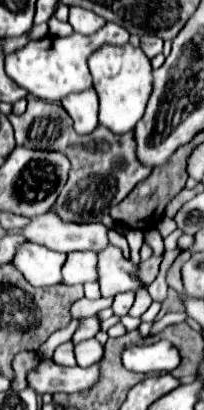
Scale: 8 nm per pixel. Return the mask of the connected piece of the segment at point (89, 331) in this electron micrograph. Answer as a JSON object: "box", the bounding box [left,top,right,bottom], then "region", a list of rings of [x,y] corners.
{"box":[72,316,100,344],"region":[[[96,316],[84,318],[84,320],[80,320],[80,322],[82,322],[82,326],[76,330],[76,334],[74,334],[74,338],[72,338],[72,342],[74,342],[74,344],[80,344],[82,340],[94,338],[94,336],[98,334],[98,330],[100,330],[100,322],[98,322],[98,318],[96,318]]]}

